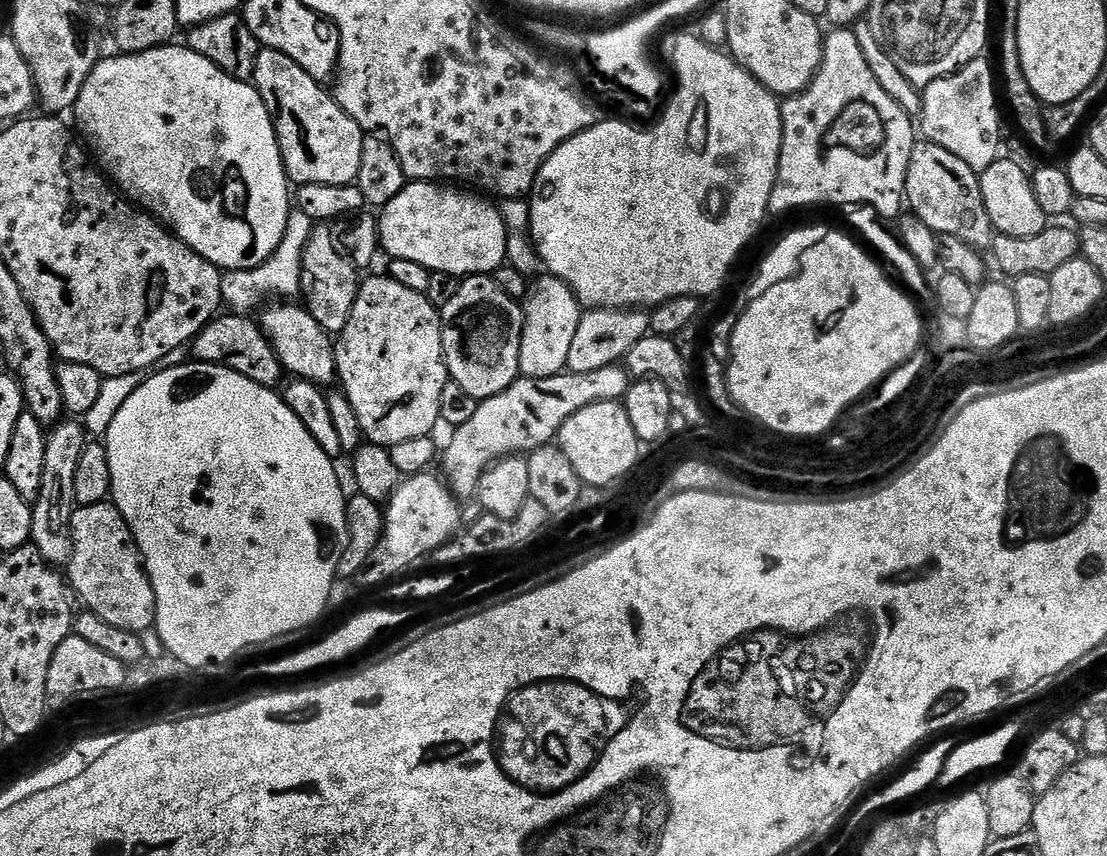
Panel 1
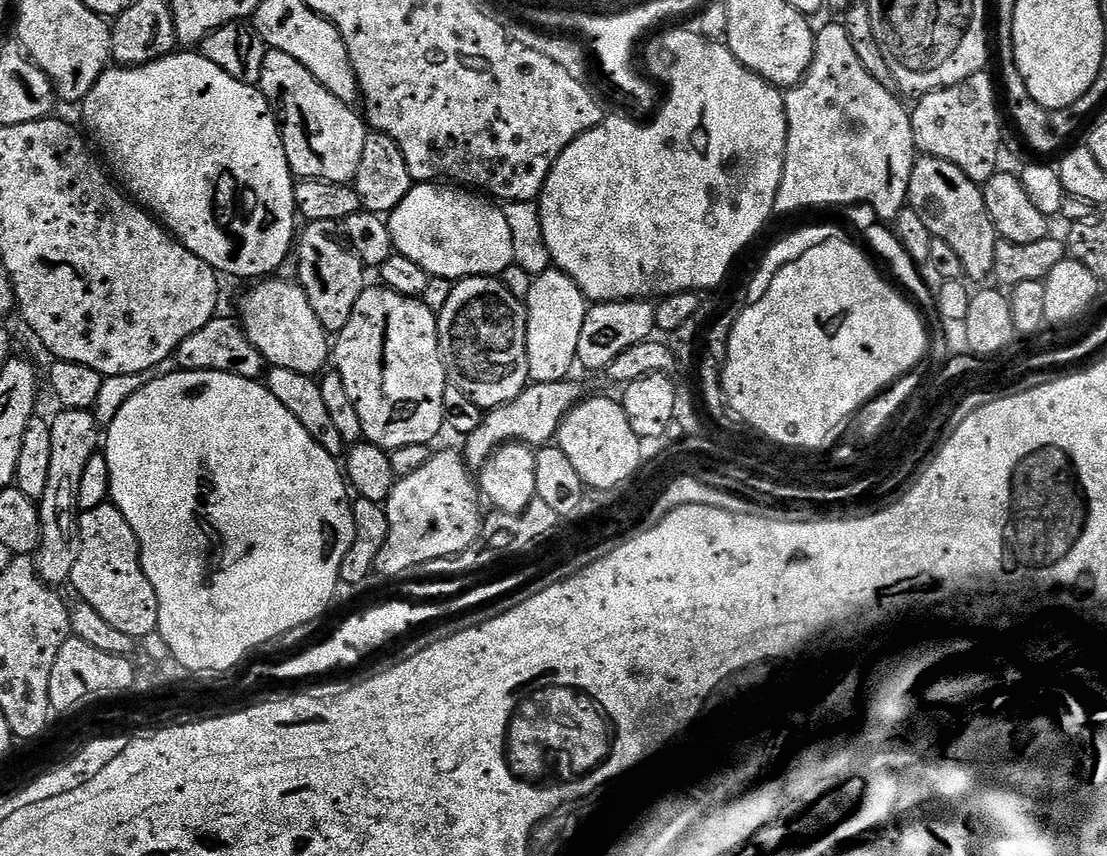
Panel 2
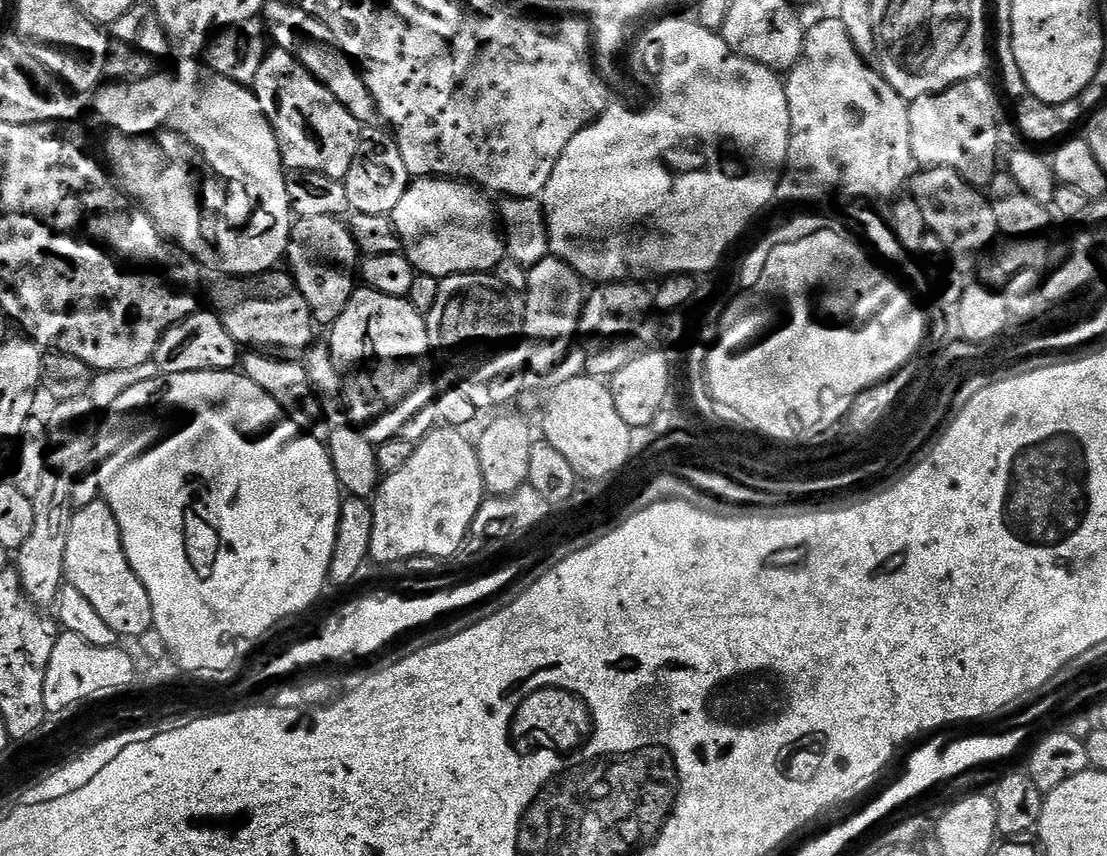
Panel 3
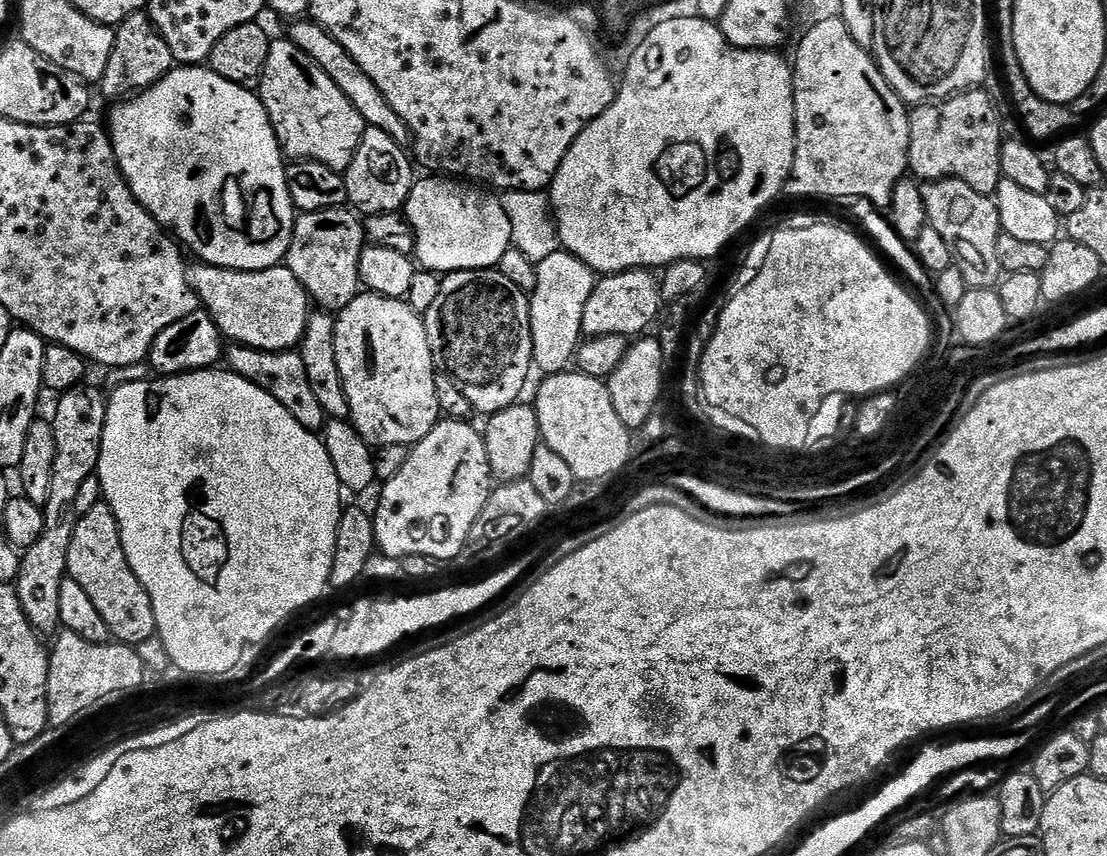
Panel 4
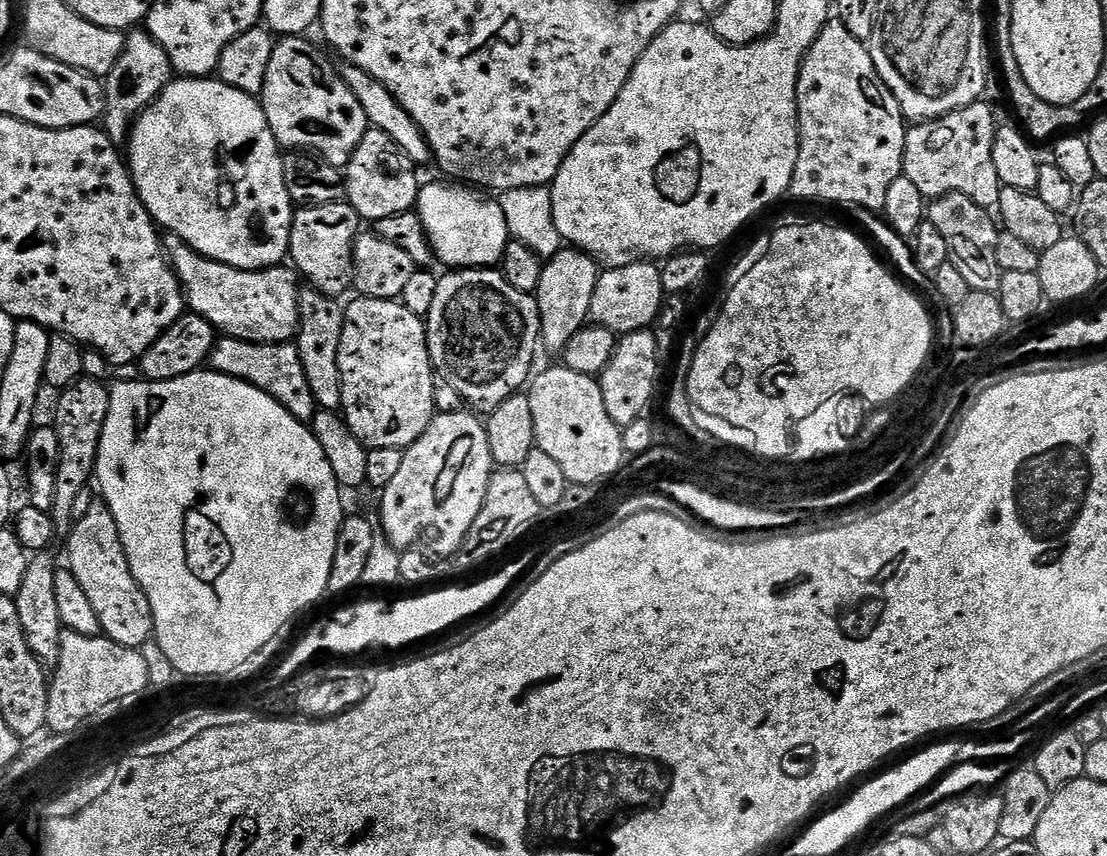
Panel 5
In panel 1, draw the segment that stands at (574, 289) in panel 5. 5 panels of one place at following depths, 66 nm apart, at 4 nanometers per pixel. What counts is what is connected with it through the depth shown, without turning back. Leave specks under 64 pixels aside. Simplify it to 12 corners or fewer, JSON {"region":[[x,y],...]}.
{"region":[[557,276],[522,301],[520,375],[568,367],[582,305]]}

